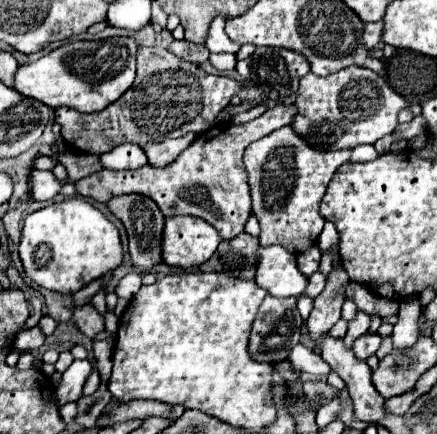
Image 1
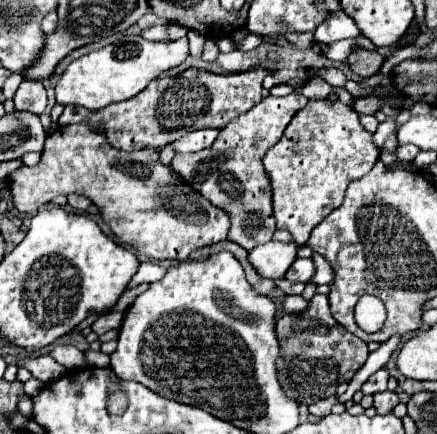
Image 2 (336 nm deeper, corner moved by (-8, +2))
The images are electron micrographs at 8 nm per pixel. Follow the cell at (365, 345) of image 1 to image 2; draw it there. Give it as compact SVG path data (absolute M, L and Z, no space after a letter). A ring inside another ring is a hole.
M378 369L364 385L362 385L362 393L364 395L374 395L374 393L380 393L384 391L388 385L388 371L386 369Z

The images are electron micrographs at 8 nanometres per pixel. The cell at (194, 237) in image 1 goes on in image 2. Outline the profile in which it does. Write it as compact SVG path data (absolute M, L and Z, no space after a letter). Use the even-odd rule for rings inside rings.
M68 125L54 129L44 145L42 159L34 167L20 167L8 177L12 203L22 213L36 213L42 209L42 205L50 203L56 195L70 195L78 193L94 201L94 205L100 207L104 223L108 221L114 235L132 245L138 253L150 257L150 259L176 259L186 261L188 255L194 249L214 245L218 241L224 241L230 229L228 215L208 203L200 193L192 191L188 183L184 183L178 175L170 171L168 165L160 165L158 151L156 149L140 149L140 151L118 151L110 147L110 143L96 131L92 131L88 125Z

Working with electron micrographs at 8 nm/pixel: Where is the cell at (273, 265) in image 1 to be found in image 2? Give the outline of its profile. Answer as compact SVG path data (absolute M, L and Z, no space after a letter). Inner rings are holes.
M270 241L264 245L254 247L248 253L248 261L256 269L260 277L266 279L282 279L290 265L294 263L298 253L296 243L280 243L280 241Z

